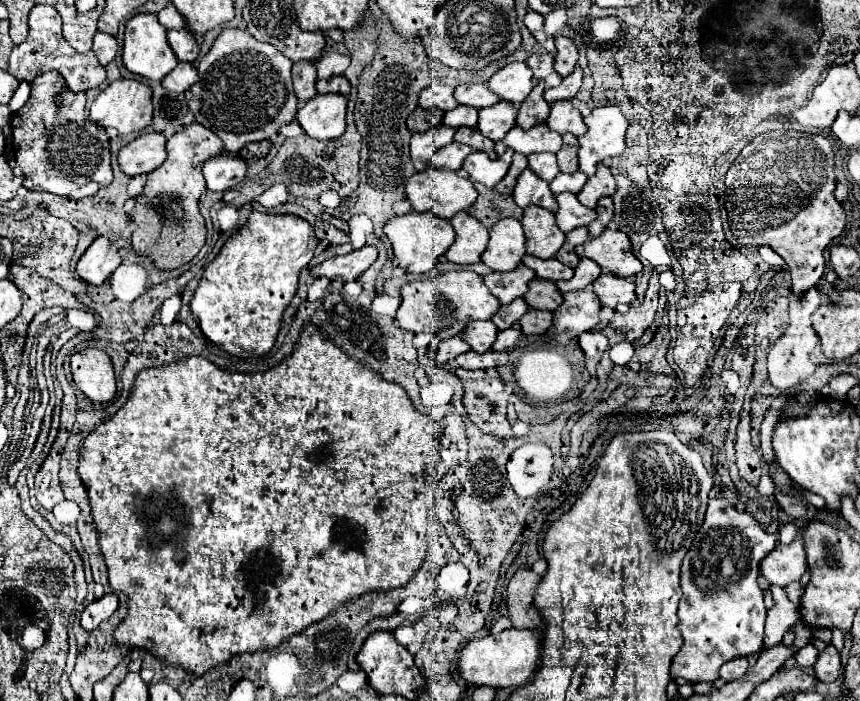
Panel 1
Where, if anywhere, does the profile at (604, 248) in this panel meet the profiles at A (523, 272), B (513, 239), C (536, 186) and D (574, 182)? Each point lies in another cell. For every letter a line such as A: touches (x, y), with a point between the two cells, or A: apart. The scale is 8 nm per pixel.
A: apart
B: apart
C: apart
D: apart

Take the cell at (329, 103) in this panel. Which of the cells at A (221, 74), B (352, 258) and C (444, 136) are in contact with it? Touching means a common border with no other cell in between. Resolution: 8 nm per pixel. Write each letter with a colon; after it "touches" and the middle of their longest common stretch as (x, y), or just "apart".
A: touches (297, 110)
B: apart
C: apart

